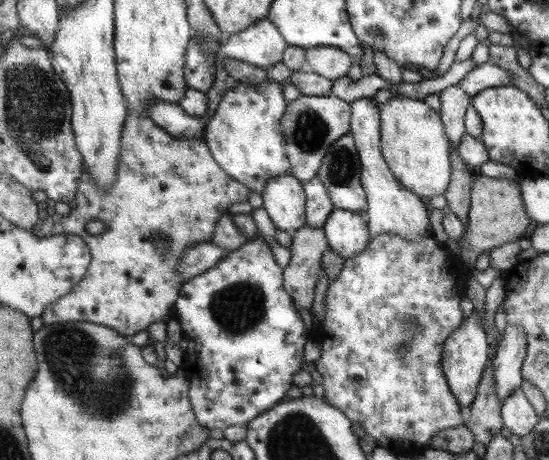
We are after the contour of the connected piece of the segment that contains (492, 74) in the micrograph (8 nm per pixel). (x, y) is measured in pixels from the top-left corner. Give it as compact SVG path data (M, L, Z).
M489 60L475 65L469 73L465 74L465 77L459 82L459 88L472 98L477 94L485 90L485 88L495 88L496 86L511 85L511 76L509 72L495 64L491 63Z

